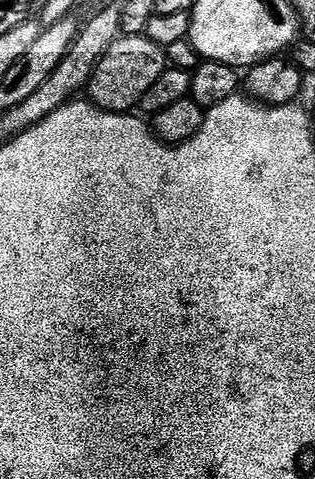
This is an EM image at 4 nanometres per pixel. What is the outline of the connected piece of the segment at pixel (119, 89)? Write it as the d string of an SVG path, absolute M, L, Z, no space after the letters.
M146 34L123 35L115 40L99 59L89 84L90 102L103 111L131 113L139 106L141 97L153 86L153 81L169 66L166 50L147 39Z

